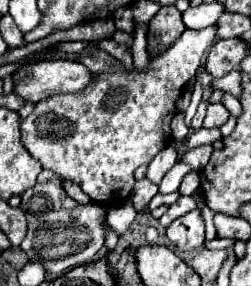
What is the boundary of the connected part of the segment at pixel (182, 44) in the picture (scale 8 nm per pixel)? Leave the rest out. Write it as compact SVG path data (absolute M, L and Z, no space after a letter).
M215 24L209 26L209 28L203 28L203 30L185 30L183 36L175 42L175 46L171 46L165 54L161 54L161 56L157 56L157 58L151 58L149 68L147 68L145 72L137 72L137 70L135 70L135 72L129 72L129 70L121 64L121 68L119 68L117 72L97 74L97 78L93 78L93 86L87 86L87 88L81 90L81 92L49 96L49 98L37 102L37 104L35 104L35 110L31 112L31 116L21 122L21 140L23 140L25 148L29 150L29 154L31 154L45 170L51 170L53 174L57 174L57 178L59 178L61 182L69 180L69 182L77 184L93 202L97 202L97 204L107 204L107 206L119 206L119 204L123 204L123 202L127 200L127 196L131 194L133 184L135 184L133 172L135 172L141 164L151 162L151 158L153 158L163 146L167 146L167 142L171 140L171 128L169 128L169 124L171 124L171 118L173 118L175 112L177 112L177 110L175 110L175 100L177 100L177 96L181 96L181 92L183 92L187 80L195 76L195 72L197 72L197 68L199 68L199 64L201 64L201 58L203 58L205 52L215 44L215 40L217 40L217 26L215 26Z

